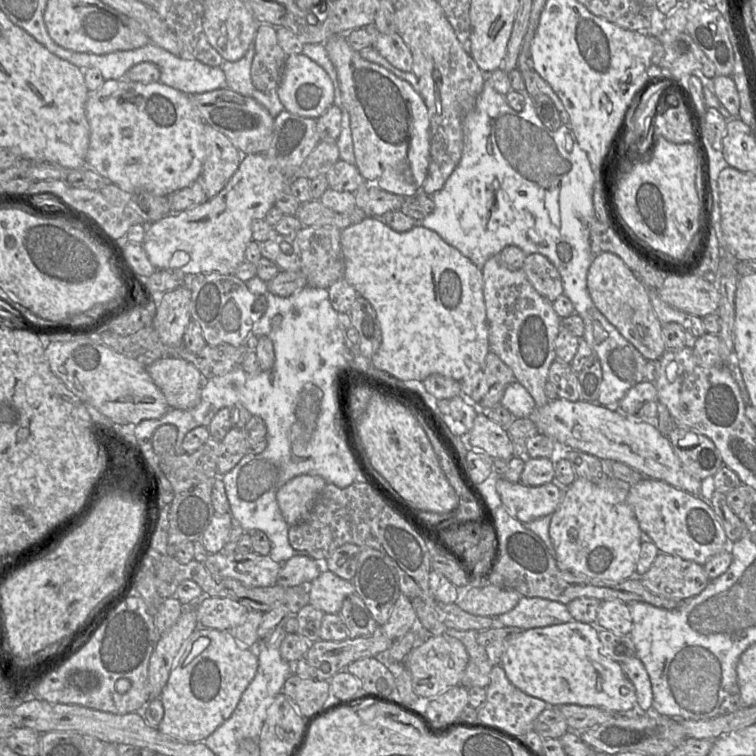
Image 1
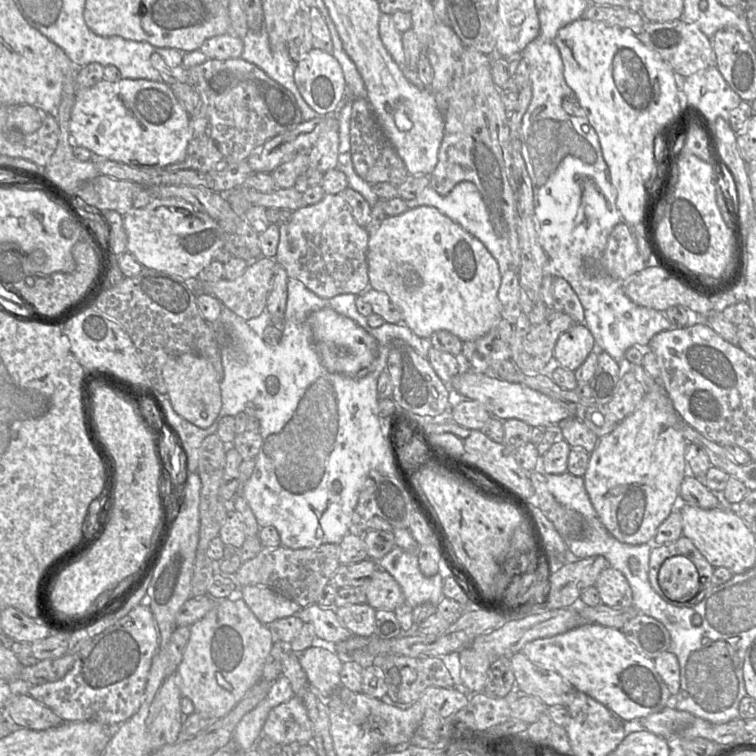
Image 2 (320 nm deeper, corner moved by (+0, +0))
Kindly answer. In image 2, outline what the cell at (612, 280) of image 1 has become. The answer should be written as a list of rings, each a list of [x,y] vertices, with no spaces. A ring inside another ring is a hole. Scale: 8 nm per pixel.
[[[649,347],[643,349],[644,356],[642,365],[648,372],[648,374],[655,380],[655,390],[652,390],[651,392],[645,394],[640,405],[631,414],[629,414],[624,420],[618,423],[618,425],[612,432],[599,439],[595,449],[590,453],[588,467],[583,476],[585,489],[602,524],[605,526],[607,531],[619,542],[630,545],[640,545],[652,542],[659,525],[674,510],[674,503],[676,498],[679,496],[680,486],[685,477],[685,448],[687,443],[691,443],[687,442],[680,432],[678,432],[674,427],[670,426],[670,415],[678,413],[673,407],[673,404],[660,380],[660,369],[655,353]]]

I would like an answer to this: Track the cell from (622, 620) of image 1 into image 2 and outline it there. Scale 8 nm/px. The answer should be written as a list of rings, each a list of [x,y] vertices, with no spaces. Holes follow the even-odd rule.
[[[610,566],[605,568],[599,574],[595,586],[602,604],[615,609],[633,606],[630,585],[619,570]]]

